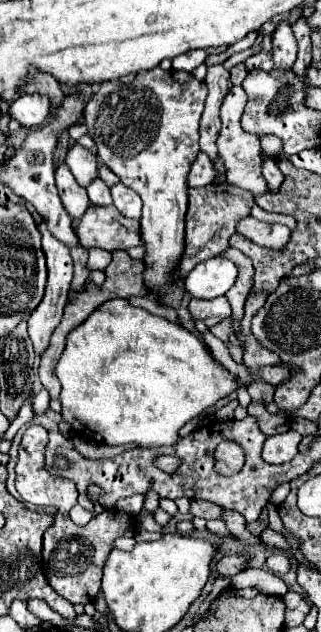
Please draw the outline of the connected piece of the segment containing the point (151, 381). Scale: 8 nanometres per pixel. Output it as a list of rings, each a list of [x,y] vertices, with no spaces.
[[[115,298],[101,304],[81,326],[77,326],[67,336],[65,350],[55,366],[55,374],[61,382],[61,416],[73,426],[75,432],[85,434],[97,444],[121,446],[121,444],[139,444],[139,446],[171,446],[179,440],[179,428],[199,416],[205,408],[215,406],[221,398],[227,398],[241,384],[249,386],[251,382],[267,382],[279,386],[291,378],[295,368],[287,364],[247,368],[249,378],[239,380],[231,374],[221,362],[217,362],[205,344],[181,324],[167,318],[149,314],[143,308],[131,306],[127,300]]]

